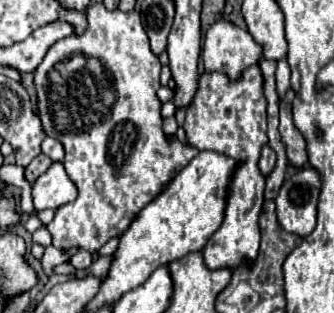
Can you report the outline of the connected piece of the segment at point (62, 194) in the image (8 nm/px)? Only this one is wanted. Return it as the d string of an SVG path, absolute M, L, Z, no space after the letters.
M61 162L51 164L51 168L33 182L33 204L37 212L45 208L57 210L63 204L73 202L75 198L77 198L77 188L69 180Z

